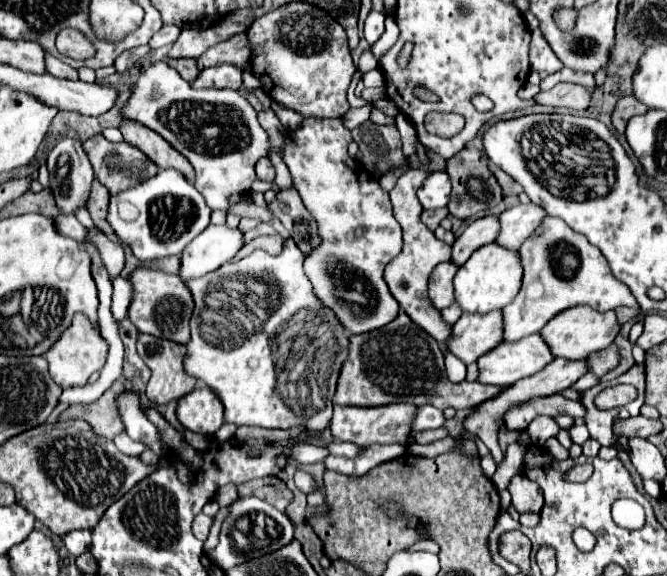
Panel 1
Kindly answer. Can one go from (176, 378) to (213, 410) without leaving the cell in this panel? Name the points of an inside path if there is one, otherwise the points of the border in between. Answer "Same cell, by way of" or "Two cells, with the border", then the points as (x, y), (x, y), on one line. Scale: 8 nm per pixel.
Two cells, with the border (177, 401), (181, 399), (181, 397), (187, 396), (187, 393), (193, 391), (193, 389), (195, 389), (196, 387), (196, 384), (198, 384)

